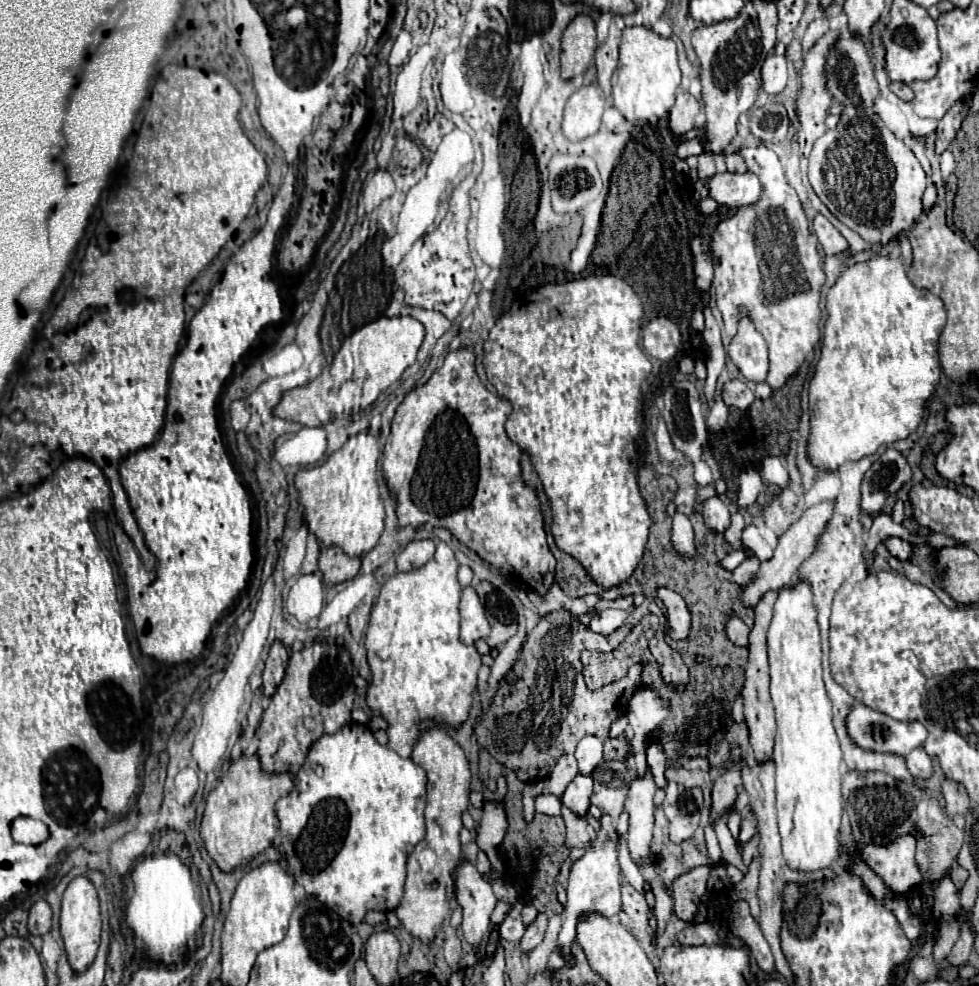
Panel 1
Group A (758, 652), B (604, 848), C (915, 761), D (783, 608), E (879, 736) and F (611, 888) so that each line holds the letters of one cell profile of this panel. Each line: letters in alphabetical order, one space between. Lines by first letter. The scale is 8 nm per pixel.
A
B F
C
D
E

